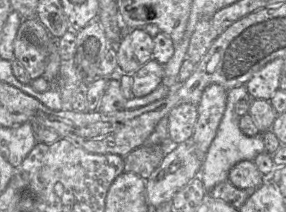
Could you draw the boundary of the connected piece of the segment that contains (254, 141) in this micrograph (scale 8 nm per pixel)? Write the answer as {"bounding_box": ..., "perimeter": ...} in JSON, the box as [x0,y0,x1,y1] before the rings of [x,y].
{"bounding_box":[199,85,265,191],"perimeter":[[[245,85],[237,86],[227,92],[227,103],[223,118],[218,126],[216,136],[203,158],[199,174],[207,191],[210,191],[217,184],[227,181],[229,171],[234,165],[244,160],[253,161],[259,154],[265,152],[262,134],[249,137],[239,128],[240,116],[236,114],[235,106],[240,100],[246,97],[249,97],[249,94]]]}

